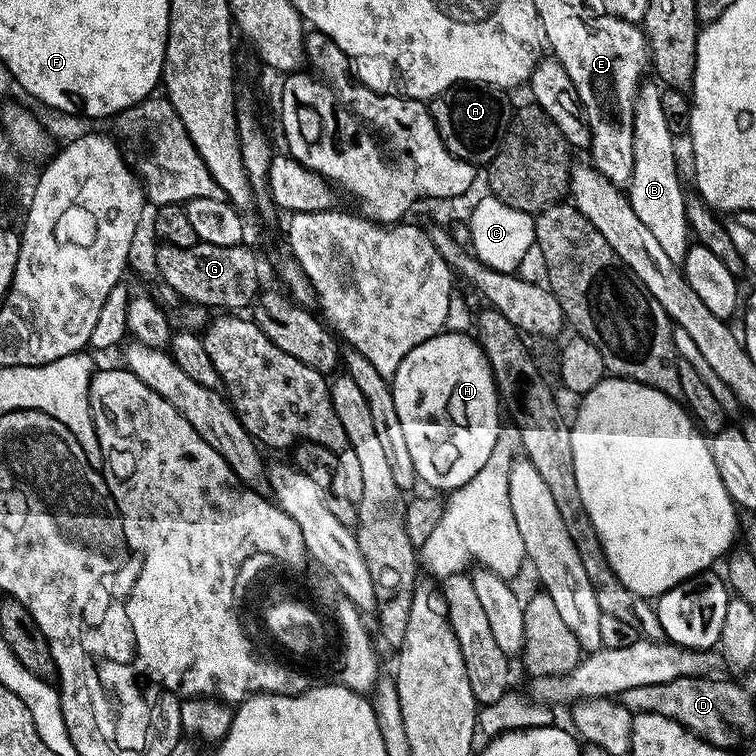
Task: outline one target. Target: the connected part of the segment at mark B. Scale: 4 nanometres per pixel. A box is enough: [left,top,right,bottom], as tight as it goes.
[626,83,690,262]

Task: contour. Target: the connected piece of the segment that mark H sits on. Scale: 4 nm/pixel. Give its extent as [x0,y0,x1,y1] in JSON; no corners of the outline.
[390,332,502,490]

